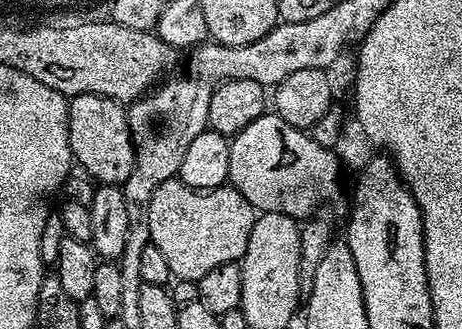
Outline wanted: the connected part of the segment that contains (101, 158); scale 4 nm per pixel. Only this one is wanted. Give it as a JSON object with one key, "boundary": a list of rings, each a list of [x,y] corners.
{"boundary":[[[75,94],[68,99],[69,143],[76,165],[87,168],[93,181],[115,186],[123,184],[131,176],[136,150],[129,134],[129,115],[120,102],[98,94]]]}

